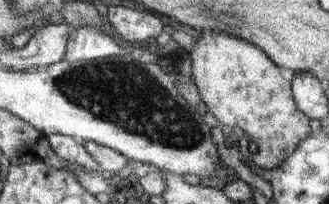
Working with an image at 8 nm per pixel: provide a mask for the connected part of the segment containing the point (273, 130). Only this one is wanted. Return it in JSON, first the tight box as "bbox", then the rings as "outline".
{"bbox":[189,32,311,170],"outline":[[[203,32],[204,37],[199,38],[189,53],[193,83],[197,87],[199,95],[202,96],[206,109],[214,114],[217,120],[224,125],[231,126],[236,132],[237,138],[251,140],[259,146],[257,154],[248,154],[250,162],[265,168],[265,170],[275,170],[281,167],[286,159],[290,157],[294,150],[304,138],[311,133],[309,127],[310,117],[303,114],[295,103],[291,82],[294,80],[295,72],[286,67],[278,66],[269,56],[259,50],[257,46],[235,38],[227,32]]]}

